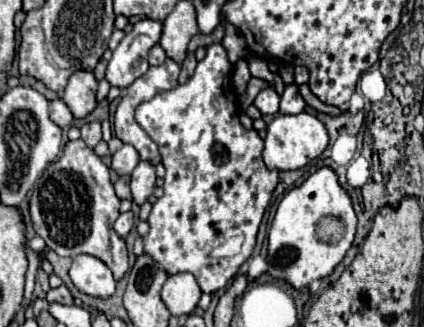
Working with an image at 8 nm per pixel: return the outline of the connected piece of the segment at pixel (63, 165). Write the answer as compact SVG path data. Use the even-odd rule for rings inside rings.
M81 138L69 140L63 148L63 156L37 178L29 198L29 216L35 232L45 240L47 248L59 256L97 256L109 266L117 282L127 274L127 246L113 230L113 222L119 218L119 198L113 190L109 168Z

